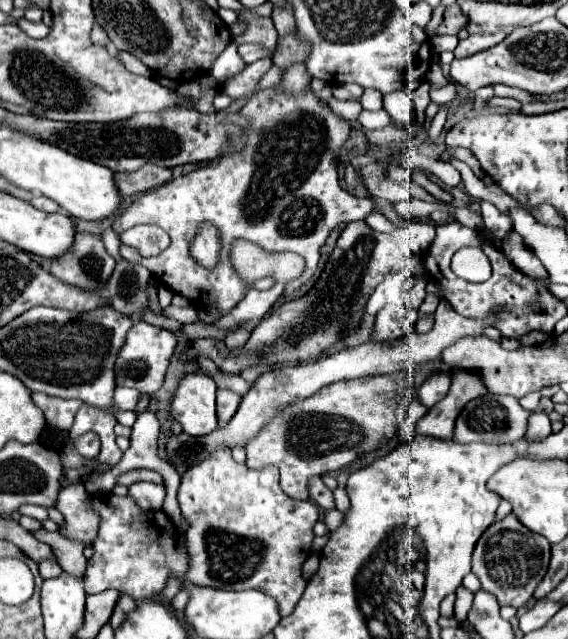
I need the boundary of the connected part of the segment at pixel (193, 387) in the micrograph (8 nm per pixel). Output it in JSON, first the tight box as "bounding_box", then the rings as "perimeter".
{"bounding_box":[169,374,219,436],"perimeter":[[[185,374],[169,404],[171,418],[179,420],[183,432],[191,436],[205,436],[219,428],[215,410],[215,382],[207,374]]]}

